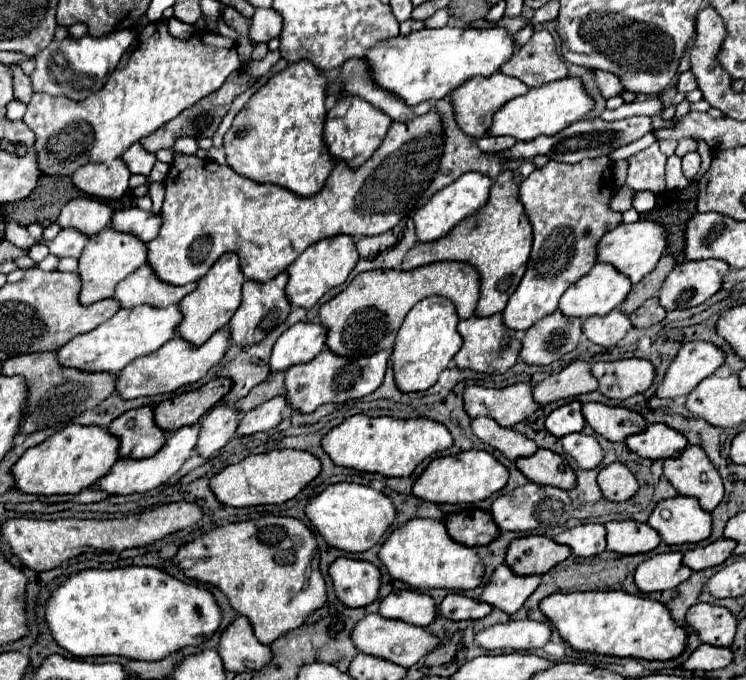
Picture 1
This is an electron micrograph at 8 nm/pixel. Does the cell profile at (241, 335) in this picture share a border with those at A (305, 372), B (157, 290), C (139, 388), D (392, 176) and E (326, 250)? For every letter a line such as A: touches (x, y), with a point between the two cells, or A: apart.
A: apart
B: apart
C: touches (228, 335)
D: touches (267, 280)
E: touches (284, 289)

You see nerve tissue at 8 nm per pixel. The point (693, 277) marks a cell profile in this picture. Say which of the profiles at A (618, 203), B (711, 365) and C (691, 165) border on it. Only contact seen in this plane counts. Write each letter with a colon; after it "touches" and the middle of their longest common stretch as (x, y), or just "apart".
A: apart
B: apart
C: apart

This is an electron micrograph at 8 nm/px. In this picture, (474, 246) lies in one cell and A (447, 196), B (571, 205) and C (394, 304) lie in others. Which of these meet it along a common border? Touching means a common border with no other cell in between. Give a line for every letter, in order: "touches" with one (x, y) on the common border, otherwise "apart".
A: touches (461, 220)
B: touches (531, 243)
C: touches (454, 260)

